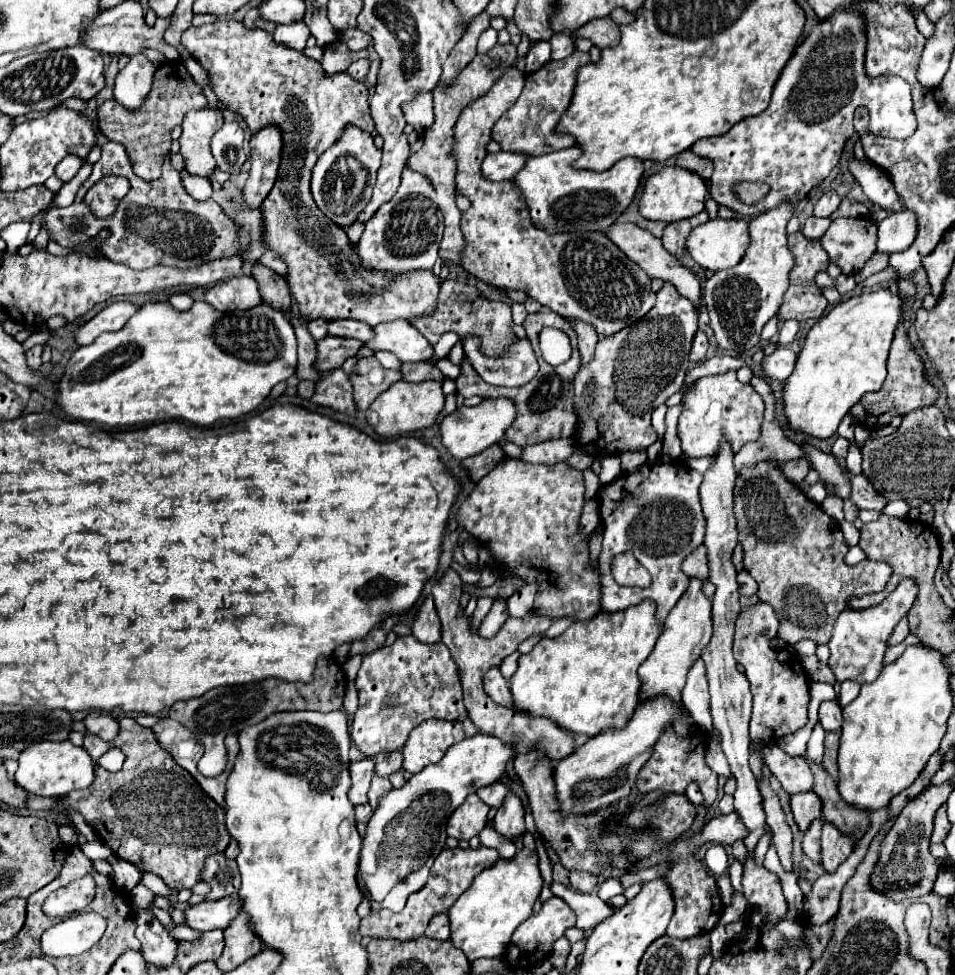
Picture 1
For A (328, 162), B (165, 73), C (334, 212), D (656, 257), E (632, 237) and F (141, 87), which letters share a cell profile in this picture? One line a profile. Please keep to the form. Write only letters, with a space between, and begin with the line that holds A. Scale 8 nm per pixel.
A C
B
D E
F

